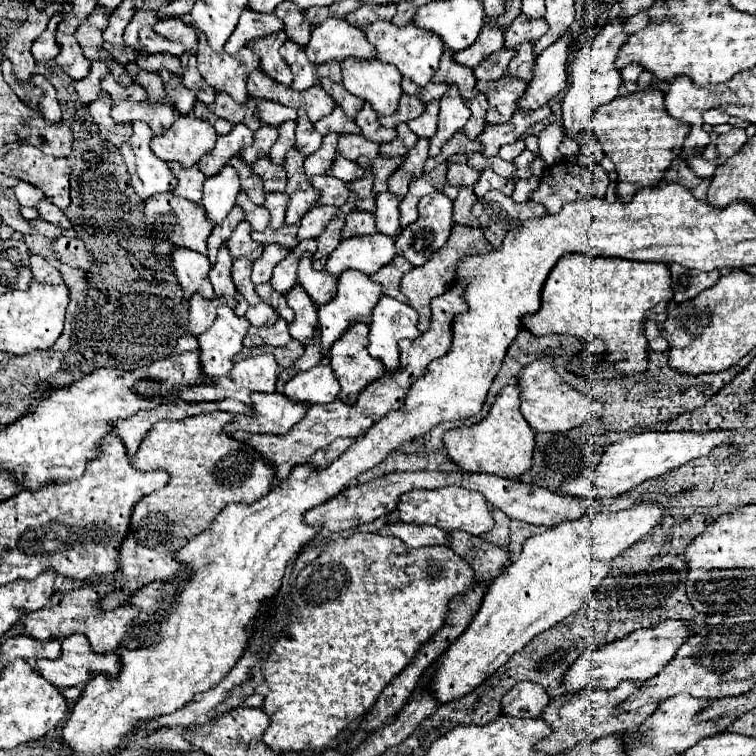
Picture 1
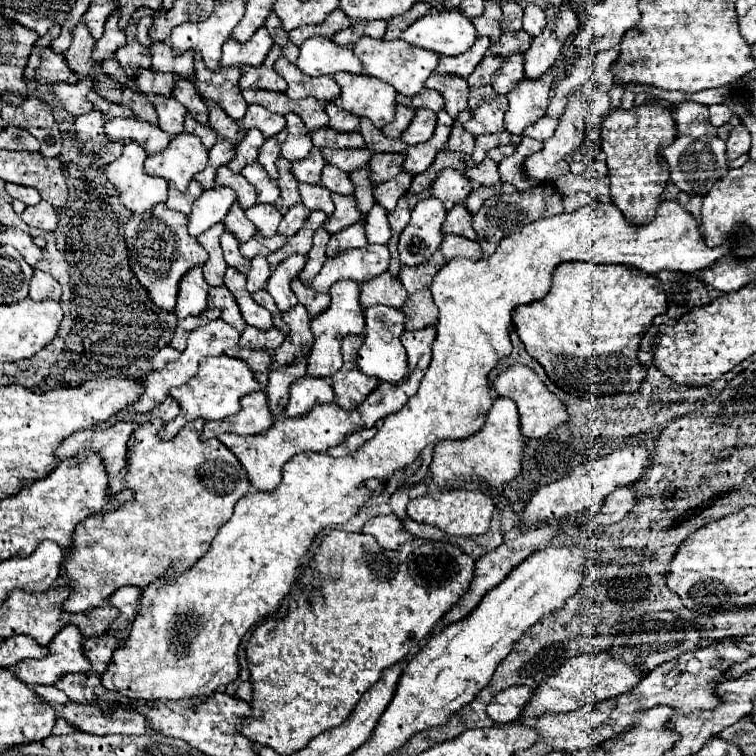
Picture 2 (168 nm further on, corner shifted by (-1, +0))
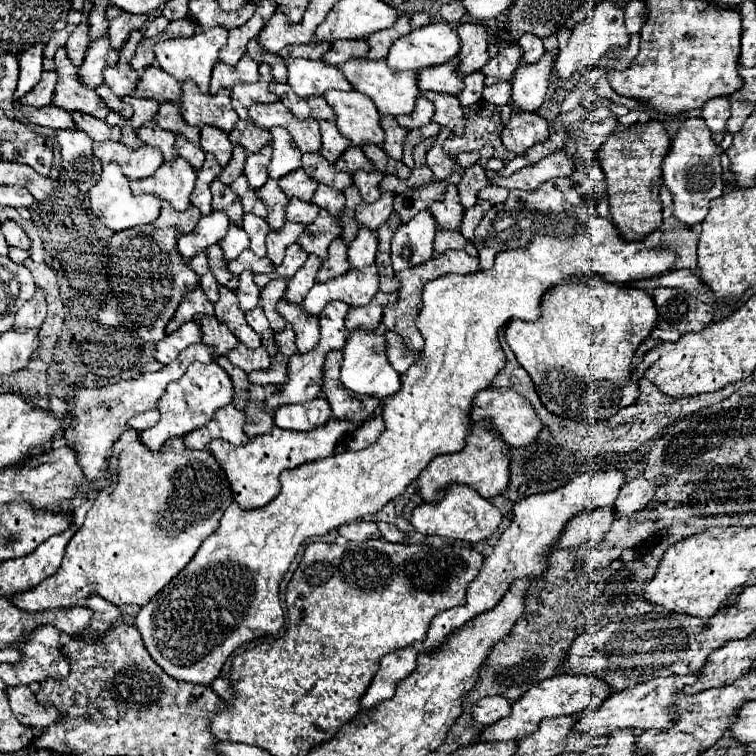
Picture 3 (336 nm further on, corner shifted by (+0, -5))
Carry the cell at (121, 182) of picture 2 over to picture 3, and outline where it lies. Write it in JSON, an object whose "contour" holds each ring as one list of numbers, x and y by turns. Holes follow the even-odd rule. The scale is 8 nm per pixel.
{"contour":[[109,162,103,166,101,172,101,180,91,188,89,196,91,196,91,212,101,218,101,222,119,232,119,230,127,230,133,226,141,226,141,224,149,224,159,216,161,210,161,200,153,198,151,194,133,194,129,190,131,180,125,178,125,174,121,174,121,166,117,166,117,162]]}

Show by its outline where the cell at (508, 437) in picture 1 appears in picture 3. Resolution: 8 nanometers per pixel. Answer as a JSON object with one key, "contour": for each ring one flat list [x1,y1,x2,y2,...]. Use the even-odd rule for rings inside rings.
{"contour":[[487,420,475,422,471,426,467,446,461,452,437,456,429,462,429,466,419,474,417,486,419,494,425,502,431,502,435,498,435,492,449,488,453,484,467,484,475,488,483,498,493,498,501,494,509,484,509,444,503,442,503,438,493,430,493,426]]}

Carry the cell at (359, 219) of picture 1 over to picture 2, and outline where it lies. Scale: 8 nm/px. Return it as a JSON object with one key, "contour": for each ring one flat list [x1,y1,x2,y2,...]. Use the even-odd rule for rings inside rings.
{"contour":[[354,223,354,225,350,225,330,237,328,247,326,247,326,255,338,257,344,251,360,249,366,245,368,245,368,241,366,241,366,233,364,233,364,223]]}

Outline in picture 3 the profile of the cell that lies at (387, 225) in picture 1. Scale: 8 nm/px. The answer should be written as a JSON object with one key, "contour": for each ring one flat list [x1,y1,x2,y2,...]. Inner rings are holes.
{"contour":[[363,226,359,228,357,238,349,244,349,262,351,268,365,268,375,262,375,252,377,252,377,236,373,230,365,230]]}

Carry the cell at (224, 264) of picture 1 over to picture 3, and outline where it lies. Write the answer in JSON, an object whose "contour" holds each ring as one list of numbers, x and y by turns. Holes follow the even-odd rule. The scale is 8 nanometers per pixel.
{"contour":[[199,316,199,322,201,322,201,328,203,328,203,342,207,344,213,344,215,346,215,358,221,356,221,354,227,354,229,350,233,350,233,346,237,346,237,338,235,334,229,334,229,328,219,322,219,318,213,316]]}

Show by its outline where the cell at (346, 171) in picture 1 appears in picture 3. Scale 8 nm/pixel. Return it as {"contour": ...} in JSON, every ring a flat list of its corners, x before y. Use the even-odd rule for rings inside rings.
{"contour":[[319,186,313,196,313,204,327,208,331,214,341,214,345,208,345,194,339,190,329,190,329,186]]}

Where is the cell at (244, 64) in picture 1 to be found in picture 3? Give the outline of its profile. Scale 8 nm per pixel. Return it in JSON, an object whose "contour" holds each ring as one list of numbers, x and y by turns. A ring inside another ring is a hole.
{"contour":[[193,82,183,84,181,114,193,126,217,126,223,132,229,132,239,120,237,112,229,106,231,90,221,90,221,94,201,94]]}

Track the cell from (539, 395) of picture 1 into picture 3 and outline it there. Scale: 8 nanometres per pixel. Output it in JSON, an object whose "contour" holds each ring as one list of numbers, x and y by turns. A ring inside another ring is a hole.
{"contour":[[485,388,475,396,471,420,479,422,483,418,489,418,495,424,501,438,513,448,529,446,543,430,543,422,537,416,537,412,533,410,533,406,529,404,529,400,521,394,517,394,517,390,509,390,509,388]]}

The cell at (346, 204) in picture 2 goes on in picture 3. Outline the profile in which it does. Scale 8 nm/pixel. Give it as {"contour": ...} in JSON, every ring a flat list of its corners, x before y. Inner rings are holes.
{"contour":[[321,210,319,218,305,228,305,232,297,238,301,248,309,254,317,254,319,258,327,258,327,248,333,238,341,234,341,218,333,218,329,210]]}

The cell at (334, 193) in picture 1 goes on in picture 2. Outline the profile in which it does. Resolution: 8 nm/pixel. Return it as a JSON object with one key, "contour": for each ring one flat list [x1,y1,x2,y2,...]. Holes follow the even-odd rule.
{"contour":[[300,185,300,197,302,197,302,203,310,211,322,211,326,215,330,215,334,211,330,191,322,189,320,185]]}

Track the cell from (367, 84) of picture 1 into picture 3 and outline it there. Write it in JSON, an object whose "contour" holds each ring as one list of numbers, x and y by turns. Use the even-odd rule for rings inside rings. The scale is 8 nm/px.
{"contour":[[329,90,325,100,335,110,335,124,339,132,347,136,355,146,363,146,367,142,377,146,383,144,381,114,369,96,357,90]]}

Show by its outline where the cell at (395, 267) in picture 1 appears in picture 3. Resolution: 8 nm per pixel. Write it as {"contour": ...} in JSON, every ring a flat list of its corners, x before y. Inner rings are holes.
{"contour":[[379,304,353,306,347,314,345,326,347,326,347,330,355,330,355,328,373,330,381,324,381,318,383,318,383,306,379,306]]}

